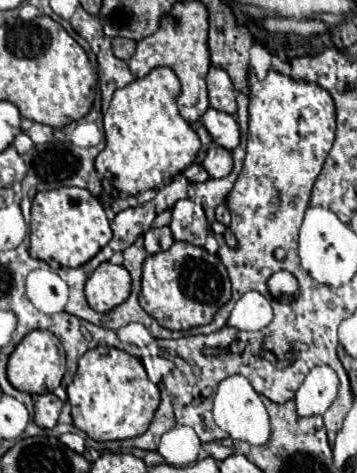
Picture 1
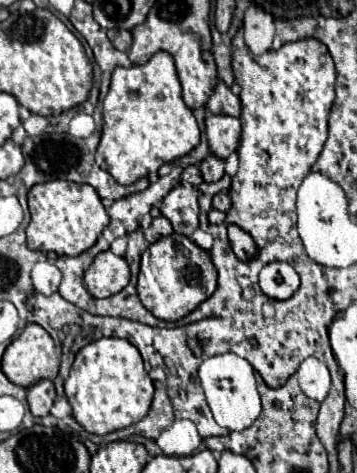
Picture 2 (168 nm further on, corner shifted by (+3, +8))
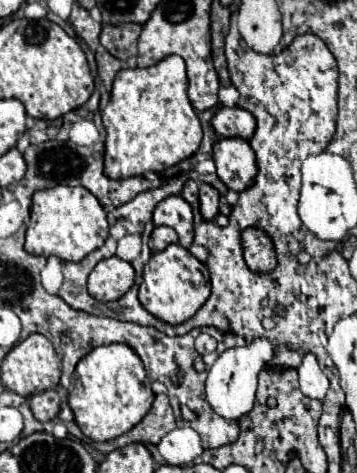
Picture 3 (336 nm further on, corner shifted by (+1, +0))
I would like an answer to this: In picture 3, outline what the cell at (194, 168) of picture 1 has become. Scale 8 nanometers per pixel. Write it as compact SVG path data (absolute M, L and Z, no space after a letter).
M188 180L182 188L182 198L190 204L190 206L198 206L198 184L194 180Z

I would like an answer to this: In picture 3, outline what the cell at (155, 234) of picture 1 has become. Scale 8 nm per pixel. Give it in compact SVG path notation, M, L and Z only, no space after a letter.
M158 226L154 228L152 236L150 236L150 250L152 252L160 252L170 244L178 242L178 234L170 228L170 226Z

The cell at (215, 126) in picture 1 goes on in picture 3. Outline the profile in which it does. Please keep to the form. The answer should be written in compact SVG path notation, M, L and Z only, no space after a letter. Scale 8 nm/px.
M220 138L214 144L214 162L218 178L234 192L242 192L254 184L254 172L258 172L254 150L242 138Z

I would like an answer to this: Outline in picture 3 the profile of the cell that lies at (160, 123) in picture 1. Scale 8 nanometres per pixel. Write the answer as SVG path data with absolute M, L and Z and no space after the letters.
M168 56L148 68L126 68L118 72L112 84L110 102L102 112L102 122L106 128L104 172L114 180L142 176L144 172L162 172L190 158L200 146L202 126L188 100L188 76L184 60L180 56Z

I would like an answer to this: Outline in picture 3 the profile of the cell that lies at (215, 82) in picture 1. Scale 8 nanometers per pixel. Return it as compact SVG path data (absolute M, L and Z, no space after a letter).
M220 108L220 112L212 118L212 126L218 136L242 136L244 140L250 140L254 134L254 116L242 108Z

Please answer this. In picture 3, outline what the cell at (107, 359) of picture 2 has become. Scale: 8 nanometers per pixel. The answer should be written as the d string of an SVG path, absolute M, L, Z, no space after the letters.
M108 344L90 350L78 362L70 378L68 404L80 430L94 442L106 442L126 434L148 414L152 402L154 392L144 372L144 364L126 344Z

